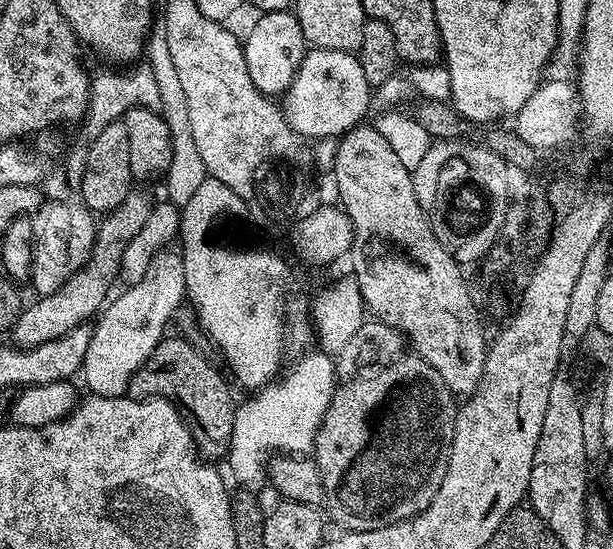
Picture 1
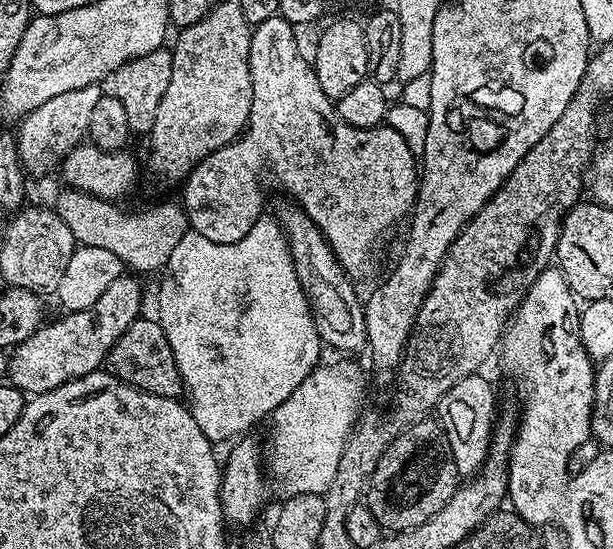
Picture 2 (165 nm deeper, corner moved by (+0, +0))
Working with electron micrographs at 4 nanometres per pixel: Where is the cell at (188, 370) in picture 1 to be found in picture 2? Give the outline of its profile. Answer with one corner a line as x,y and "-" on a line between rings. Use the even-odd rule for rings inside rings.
155,318
144,319
136,319
126,330
126,334
122,334
122,338
118,338
114,346
110,346
103,367
114,378
143,392
155,396
179,397
182,385
178,374
178,362
174,362
174,350
170,350
170,342
166,342
166,334
160,321

